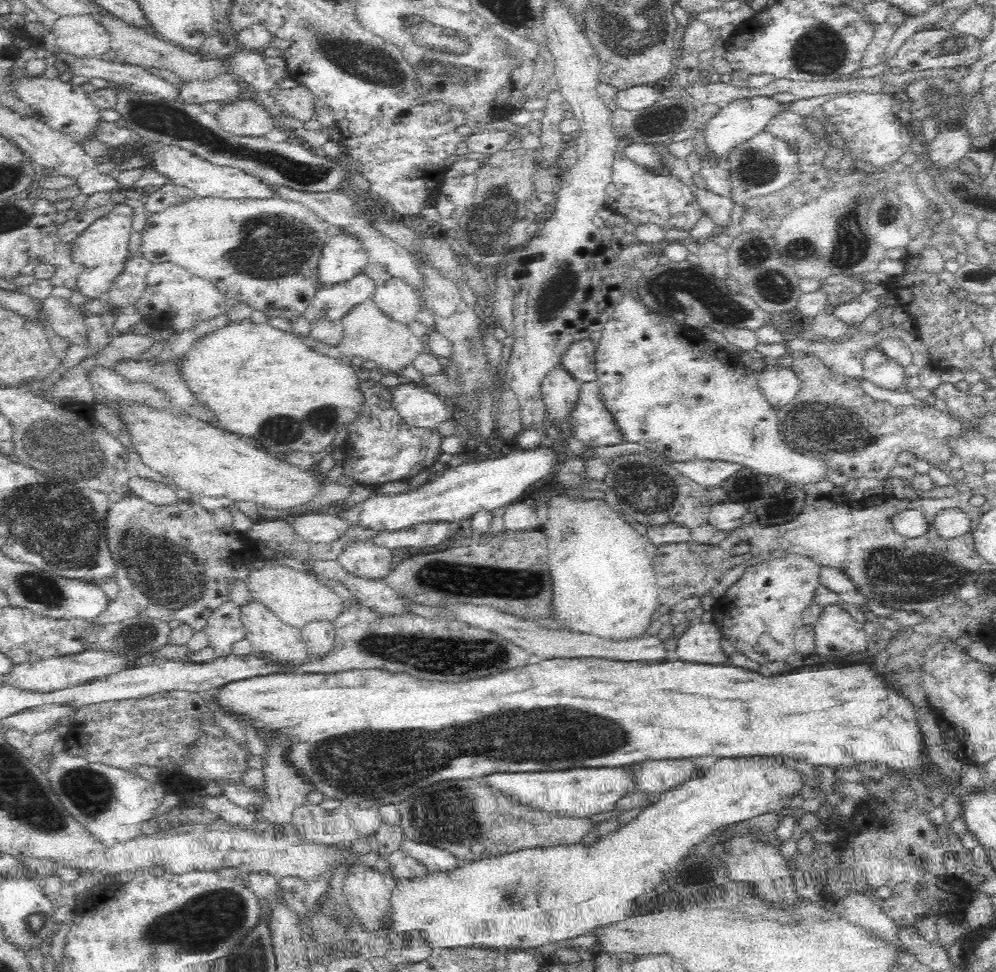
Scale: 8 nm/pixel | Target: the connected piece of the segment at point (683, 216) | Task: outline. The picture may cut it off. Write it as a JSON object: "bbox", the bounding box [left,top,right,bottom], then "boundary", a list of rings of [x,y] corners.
{"bbox":[603,149,705,236],"boundary":[[[619,149],[613,161],[613,170],[607,194],[603,199],[604,207],[614,211],[622,221],[635,225],[654,223],[669,230],[671,234],[686,236],[698,225],[698,220],[705,215],[696,195],[685,182],[676,176],[654,176],[646,168],[630,161]]]}

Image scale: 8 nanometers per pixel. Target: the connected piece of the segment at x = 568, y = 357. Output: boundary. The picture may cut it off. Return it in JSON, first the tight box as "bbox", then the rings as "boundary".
{"bbox":[559,337,597,382],"boundary":[[[595,337],[573,342],[559,358],[559,366],[576,382],[594,382],[597,379],[595,371]]]}

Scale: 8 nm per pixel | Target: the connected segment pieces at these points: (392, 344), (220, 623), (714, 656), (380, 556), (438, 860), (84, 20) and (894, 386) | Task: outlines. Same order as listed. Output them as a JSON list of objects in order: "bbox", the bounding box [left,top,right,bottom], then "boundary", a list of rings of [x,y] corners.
[{"bbox":[318,300,426,374],"boundary":[[[371,300],[358,304],[343,320],[344,338],[335,347],[324,346],[318,352],[342,362],[348,362],[351,356],[360,356],[371,365],[378,374],[400,374],[406,366],[426,352],[425,337],[415,336],[406,324],[390,321],[376,309]]]},{"bbox":[204,598,246,658],"boundary":[[[239,598],[218,606],[208,618],[204,632],[210,641],[210,648],[214,650],[215,658],[228,658],[232,654],[232,646],[246,639]]]},{"bbox":[676,619,732,666],"boundary":[[[710,619],[689,622],[678,640],[676,658],[696,664],[732,666],[730,657],[722,650],[721,630]]]},{"bbox":[337,541,395,581],"boundary":[[[371,541],[349,543],[337,560],[344,571],[352,577],[374,581],[383,580],[395,567],[392,550],[384,546],[376,546]]]},{"bbox":[399,838,463,873],"boundary":[[[406,838],[400,843],[399,849],[410,858],[417,860],[426,868],[428,873],[446,872],[463,864],[462,860],[456,858],[447,850]]]},{"bbox":[52,16,112,58],"boundary":[[[62,16],[52,24],[59,51],[73,56],[96,58],[110,51],[112,37],[92,16]]]},{"bbox":[859,347,912,390],"boundary":[[[875,347],[868,350],[868,354],[861,360],[859,374],[862,378],[872,381],[878,388],[884,390],[898,390],[906,381],[912,379],[907,375],[907,368],[900,366],[895,360],[886,358]]]}]

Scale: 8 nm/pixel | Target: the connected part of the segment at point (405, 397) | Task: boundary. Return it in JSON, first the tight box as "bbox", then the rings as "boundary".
{"bbox":[391,381,452,429],"boundary":[[[404,381],[391,389],[391,404],[400,418],[414,428],[435,429],[452,418],[450,408],[424,384]]]}

